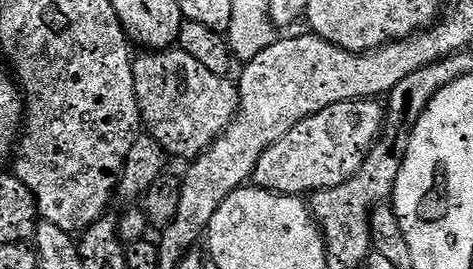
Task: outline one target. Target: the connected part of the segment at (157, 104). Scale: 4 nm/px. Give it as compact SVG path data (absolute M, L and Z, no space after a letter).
M148 51L143 55L145 57L132 61L134 91L143 128L148 128L145 129L147 136L156 140L169 158L181 157L184 163L191 163L206 152L232 124L240 107L240 90L233 82L231 85L231 80L214 75L214 71L206 71L206 67L195 65L192 57L183 51Z

